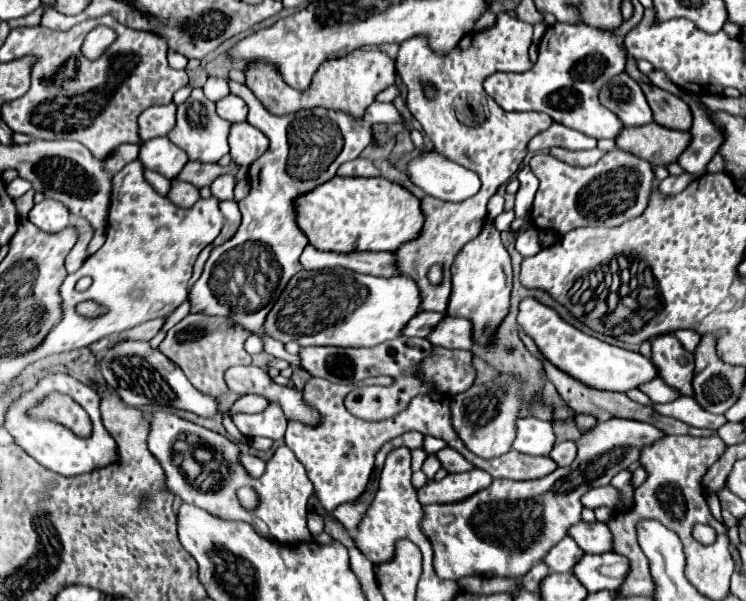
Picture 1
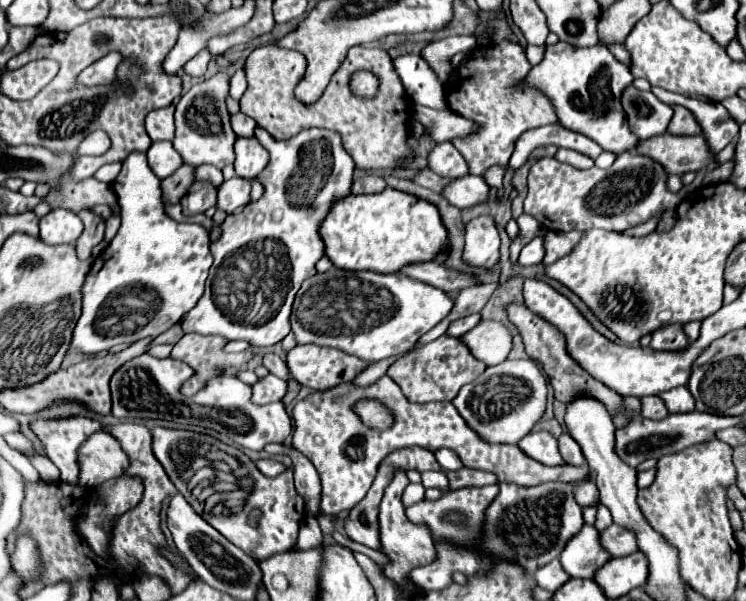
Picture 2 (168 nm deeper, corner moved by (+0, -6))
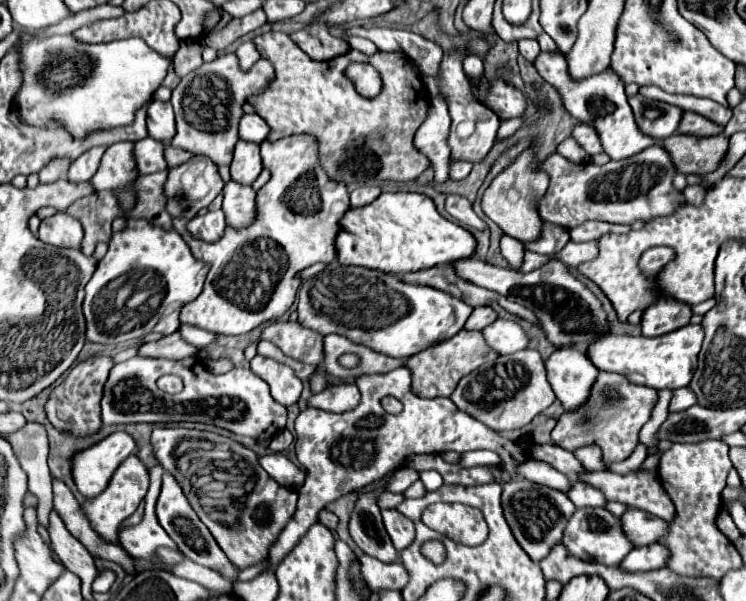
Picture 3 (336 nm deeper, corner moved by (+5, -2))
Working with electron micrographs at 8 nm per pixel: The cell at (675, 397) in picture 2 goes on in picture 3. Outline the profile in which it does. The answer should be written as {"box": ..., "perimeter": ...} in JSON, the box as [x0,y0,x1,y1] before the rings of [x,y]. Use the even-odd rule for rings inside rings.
{"box":[669,388,697,412],"perimeter":[[[679,388],[679,390],[673,390],[673,398],[671,398],[671,404],[669,404],[669,410],[671,412],[687,410],[695,402],[697,402],[697,398],[695,398],[695,394],[691,394],[691,388]]]}

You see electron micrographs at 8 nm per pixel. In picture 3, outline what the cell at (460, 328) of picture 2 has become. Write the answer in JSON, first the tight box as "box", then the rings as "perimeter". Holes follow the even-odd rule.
{"box":[463,306,497,330],"perimeter":[[[481,306],[481,308],[473,308],[471,318],[467,318],[467,326],[463,326],[465,330],[483,330],[483,326],[491,324],[497,318],[497,314],[493,312],[493,308],[489,306]]]}

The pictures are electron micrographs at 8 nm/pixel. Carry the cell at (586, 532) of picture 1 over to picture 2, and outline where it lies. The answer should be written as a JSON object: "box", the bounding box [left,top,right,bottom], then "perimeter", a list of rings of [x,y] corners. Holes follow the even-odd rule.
{"box":[602,524,638,556],"perimeter":[[[612,524],[610,528],[606,528],[602,532],[602,542],[604,542],[604,548],[612,556],[628,556],[628,554],[638,550],[636,534],[628,528],[618,526],[618,524]]]}

